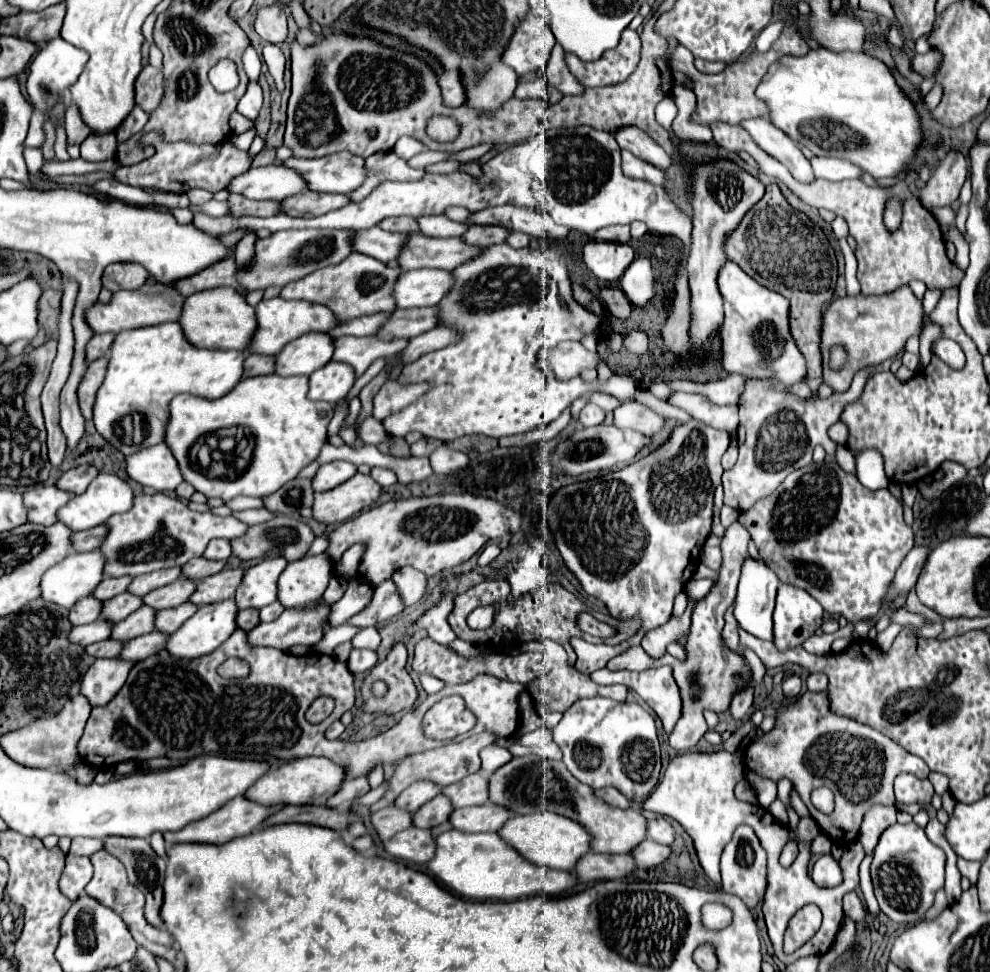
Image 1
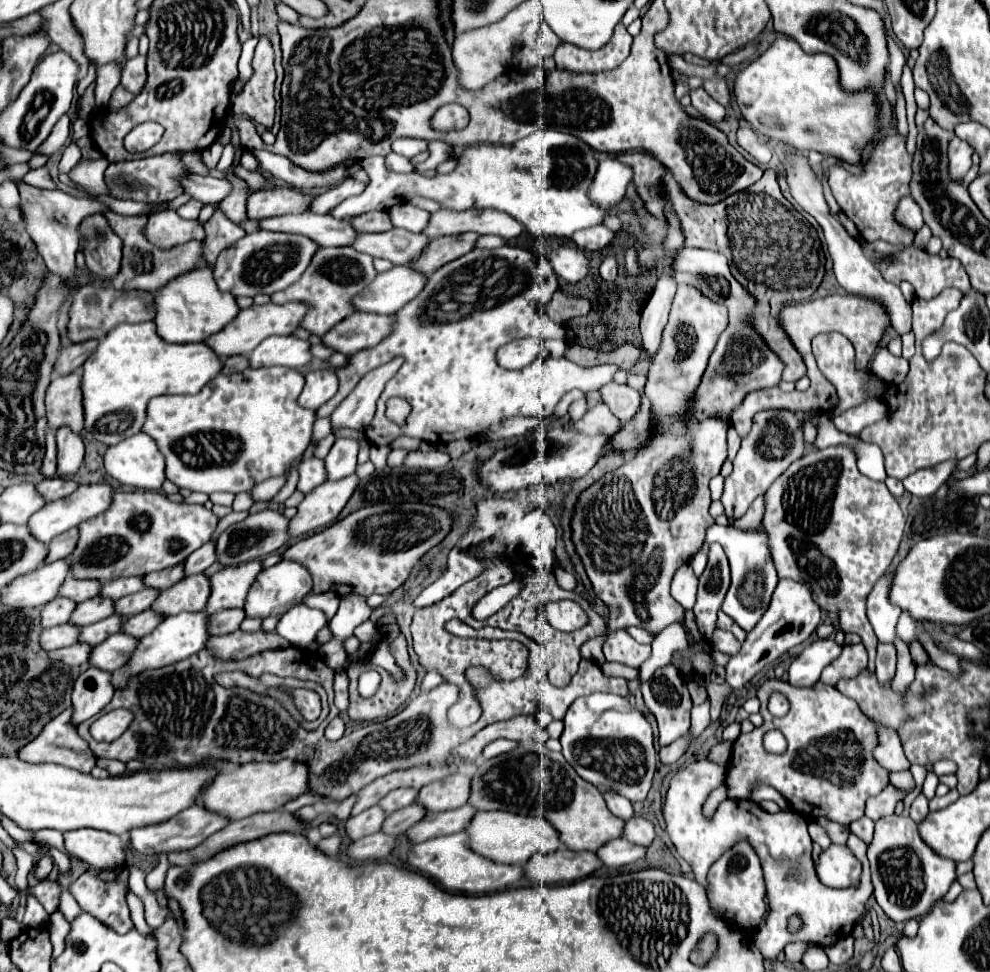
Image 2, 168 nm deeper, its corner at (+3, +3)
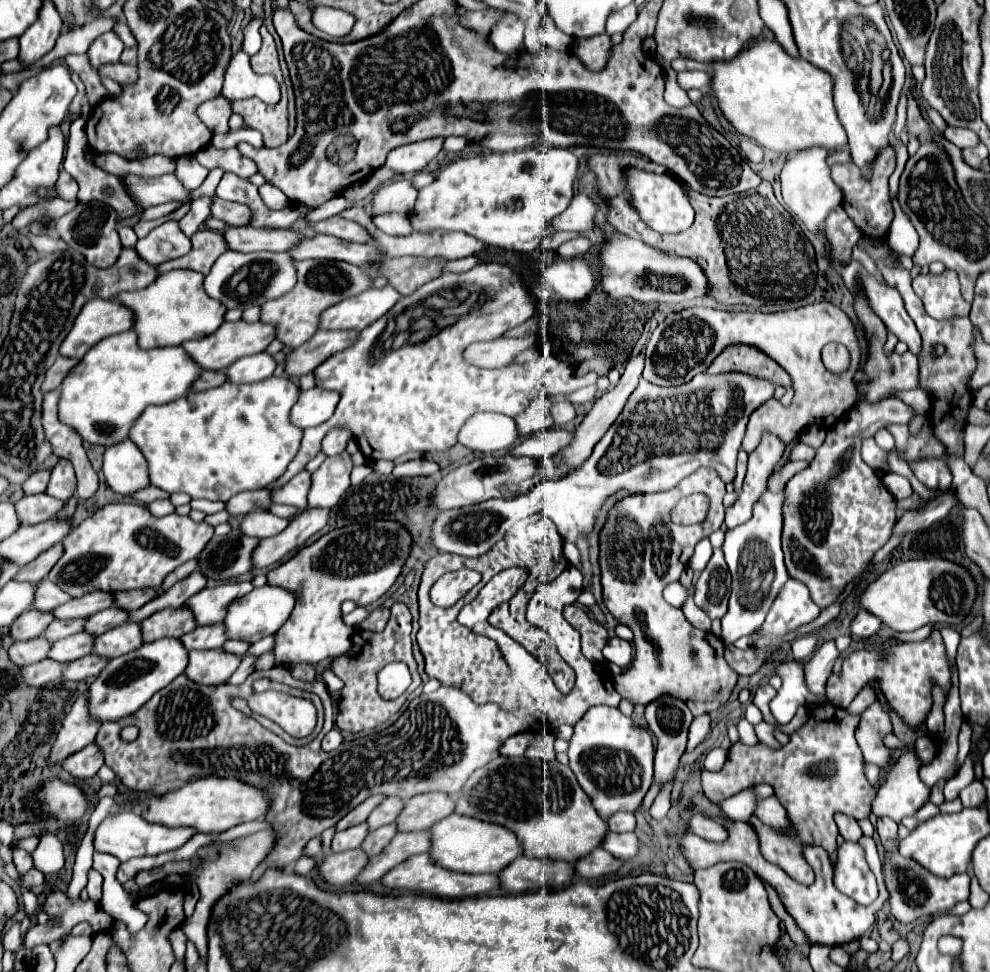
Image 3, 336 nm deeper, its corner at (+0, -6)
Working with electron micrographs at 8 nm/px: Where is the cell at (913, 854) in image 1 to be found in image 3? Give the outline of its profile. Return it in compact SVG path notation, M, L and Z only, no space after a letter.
M878 818L876 820L876 832L880 834L880 838L884 840L884 846L888 850L892 850L892 858L890 862L884 862L884 876L886 876L886 886L890 892L890 908L892 914L900 920L900 922L914 922L922 916L930 916L930 914L940 914L950 910L954 904L968 900L970 896L970 876L964 874L956 874L952 878L938 878L934 874L930 874L928 870L924 870L920 864L916 864L910 858L902 858L898 854L898 840L890 842L892 836L896 836L898 832L898 824L890 818Z

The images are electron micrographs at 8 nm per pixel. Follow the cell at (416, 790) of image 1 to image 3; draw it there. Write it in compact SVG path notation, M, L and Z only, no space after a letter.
M386 798L382 804L378 804L370 816L368 816L368 828L370 830L376 830L380 826L386 826L386 824L392 824L396 820L396 816L400 814L400 810L404 808L404 802L400 798Z

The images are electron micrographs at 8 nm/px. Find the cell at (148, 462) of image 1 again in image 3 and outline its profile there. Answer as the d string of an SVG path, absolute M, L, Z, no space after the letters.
M122 440L104 452L106 484L118 494L132 494L148 486L148 464L132 440Z

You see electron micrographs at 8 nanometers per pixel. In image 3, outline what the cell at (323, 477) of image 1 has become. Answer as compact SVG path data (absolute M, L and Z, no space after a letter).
M302 470L290 482L286 482L282 488L272 492L272 504L292 504L292 506L304 510L308 488L310 488L310 472Z

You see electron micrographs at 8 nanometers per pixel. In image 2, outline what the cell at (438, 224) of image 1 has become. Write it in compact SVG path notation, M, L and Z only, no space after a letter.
M411 201L391 207L387 213L391 213L391 221L395 227L403 227L413 233L421 233L429 225L429 213L425 209L411 205Z

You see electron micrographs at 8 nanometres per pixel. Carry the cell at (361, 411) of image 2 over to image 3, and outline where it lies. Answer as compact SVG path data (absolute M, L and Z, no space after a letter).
M334 430L334 432L328 432L326 438L322 440L322 454L324 456L336 456L340 452L346 450L346 442L352 438L352 434L348 430Z

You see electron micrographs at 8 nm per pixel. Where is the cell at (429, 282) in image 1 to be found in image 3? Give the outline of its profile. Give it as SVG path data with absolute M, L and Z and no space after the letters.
M368 288L360 296L342 300L320 316L320 330L364 330L368 324L384 316L402 296L390 288Z

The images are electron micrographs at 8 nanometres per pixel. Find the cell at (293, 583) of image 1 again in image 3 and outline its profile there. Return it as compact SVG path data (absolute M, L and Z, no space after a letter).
M268 584L262 588L254 588L252 592L248 592L248 596L242 596L240 600L236 600L236 604L230 604L228 616L222 622L224 632L232 640L244 640L248 644L254 644L264 636L272 636L288 620L294 604L296 604L294 594L284 588L276 588Z

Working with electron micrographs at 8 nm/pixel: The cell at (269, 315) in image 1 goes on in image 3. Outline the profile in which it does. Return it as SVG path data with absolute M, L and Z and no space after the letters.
M238 320L238 322L224 322L216 332L212 332L212 336L204 336L200 340L188 340L182 344L182 348L188 352L188 356L192 356L192 360L196 360L196 364L200 364L202 370L224 370L228 368L228 364L232 364L242 356L262 352L272 342L272 338L274 338L274 328L270 324L262 322L248 324L244 320Z

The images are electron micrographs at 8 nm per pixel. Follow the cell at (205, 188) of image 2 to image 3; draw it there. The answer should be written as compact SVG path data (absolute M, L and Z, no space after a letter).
M124 174L120 176L120 180L142 210L164 204L164 202L172 202L172 200L190 202L190 194L184 190L184 186L178 182L174 174L164 174L156 178Z

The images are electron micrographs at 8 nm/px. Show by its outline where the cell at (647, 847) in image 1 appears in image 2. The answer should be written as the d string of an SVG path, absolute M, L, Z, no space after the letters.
M621 837L609 841L597 851L605 867L623 867L629 863L635 863L637 859L643 859L645 853L647 853L647 847L637 847L635 843L629 843L627 839L621 839Z

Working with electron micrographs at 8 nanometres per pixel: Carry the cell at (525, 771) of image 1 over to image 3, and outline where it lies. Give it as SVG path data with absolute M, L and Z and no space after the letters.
M526 756L494 758L468 778L454 812L516 832L520 836L520 848L524 848L522 856L564 860L570 864L598 848L608 832L608 824L596 814L574 772L558 760L542 762Z

